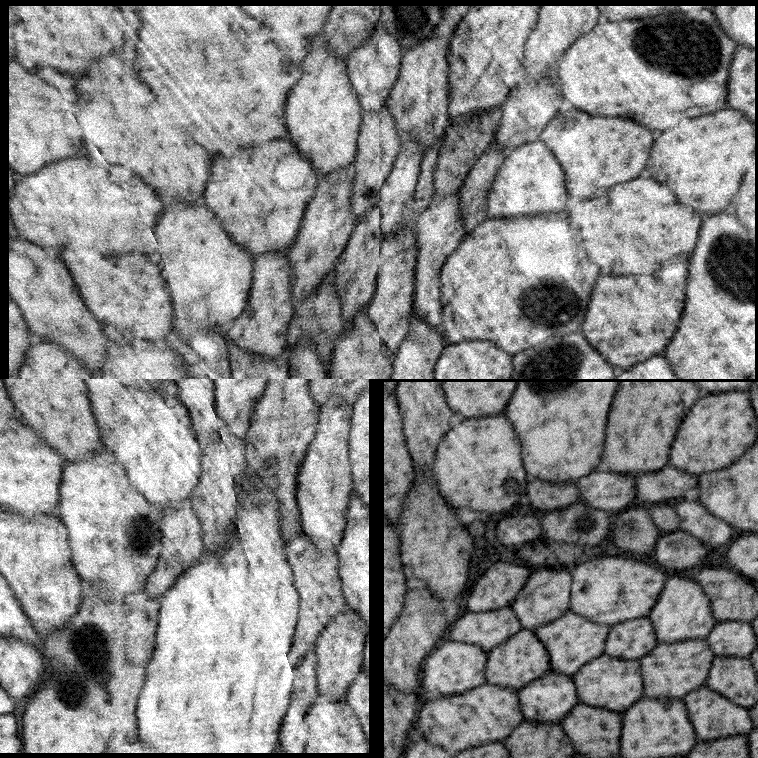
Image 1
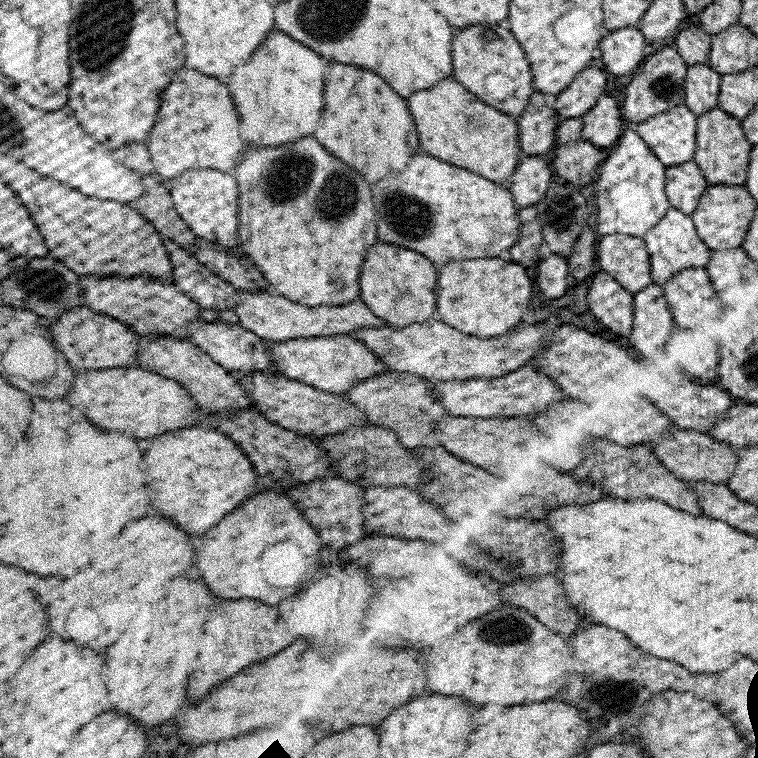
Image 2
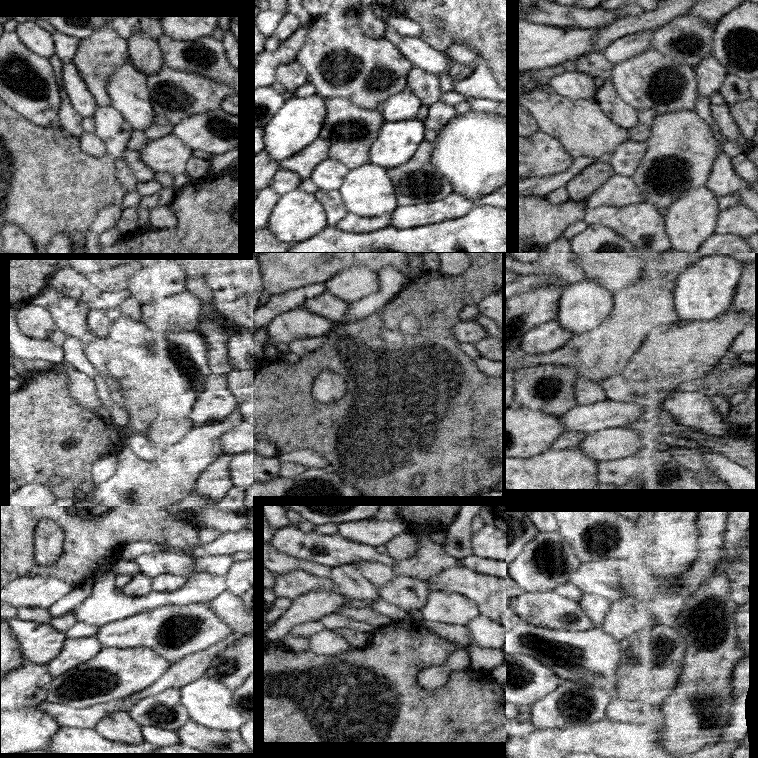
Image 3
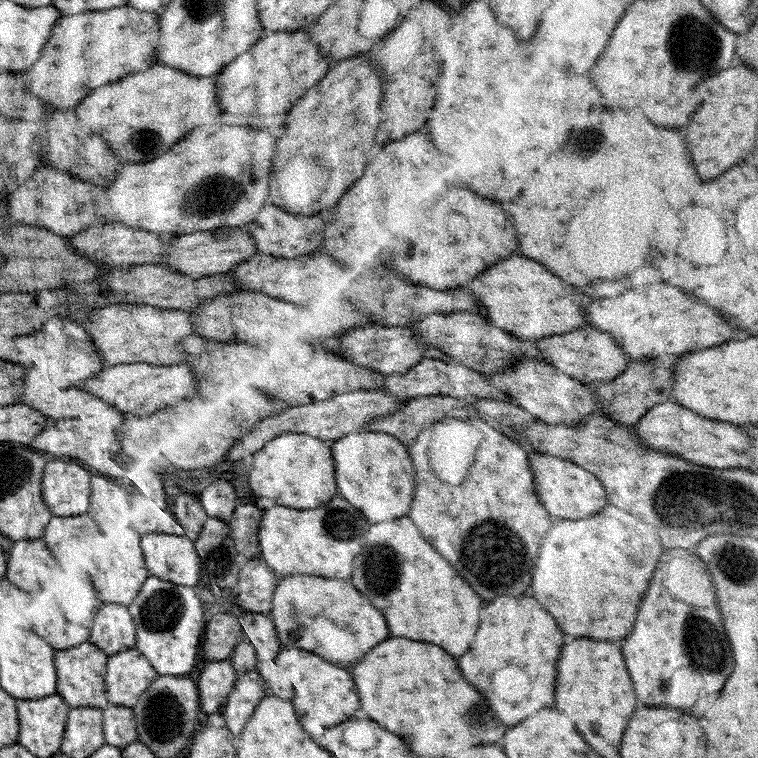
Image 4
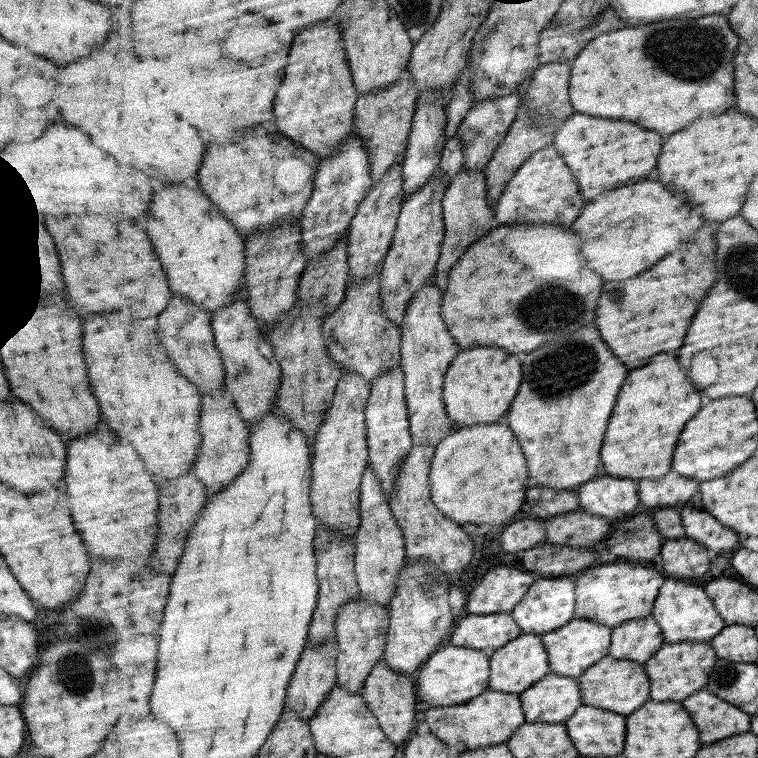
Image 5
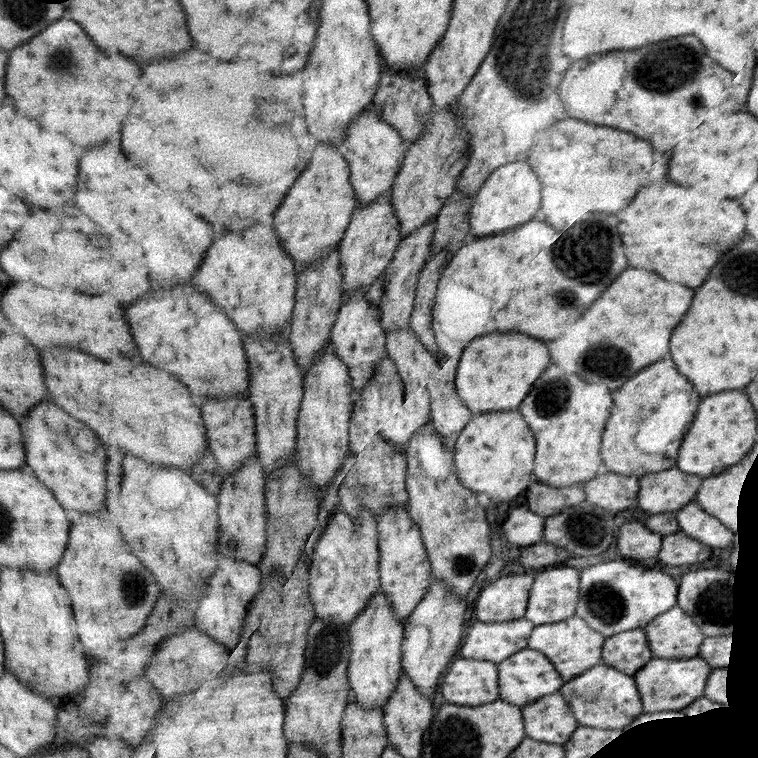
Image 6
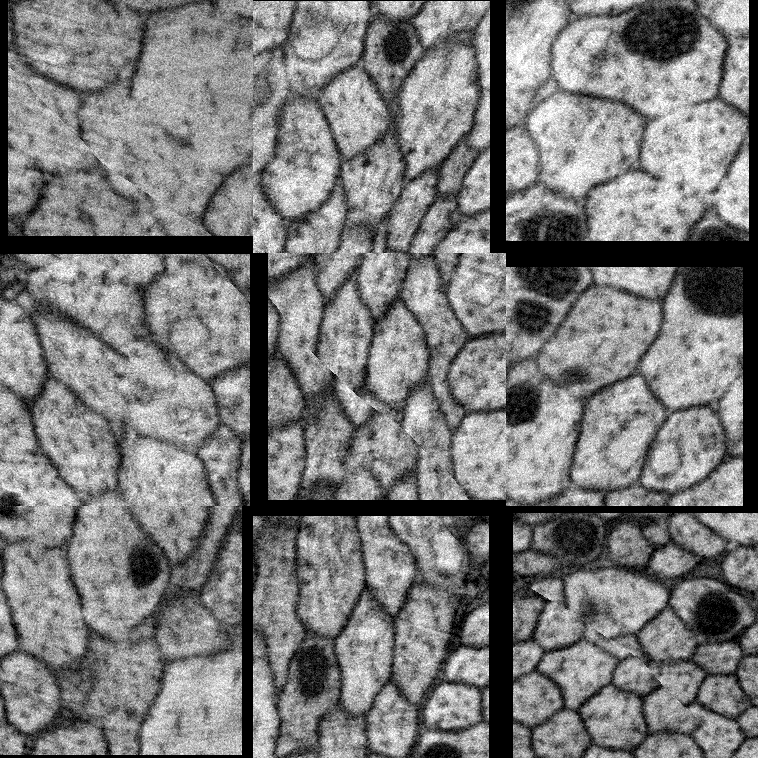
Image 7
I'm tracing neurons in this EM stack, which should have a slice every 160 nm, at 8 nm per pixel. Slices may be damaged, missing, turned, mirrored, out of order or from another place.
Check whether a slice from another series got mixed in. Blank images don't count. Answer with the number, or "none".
3

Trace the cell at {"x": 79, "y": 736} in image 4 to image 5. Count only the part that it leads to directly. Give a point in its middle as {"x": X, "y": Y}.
{"x": 741, "y": 683}

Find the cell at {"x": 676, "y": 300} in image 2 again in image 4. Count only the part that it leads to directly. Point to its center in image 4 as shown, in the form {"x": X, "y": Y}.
{"x": 78, "y": 546}

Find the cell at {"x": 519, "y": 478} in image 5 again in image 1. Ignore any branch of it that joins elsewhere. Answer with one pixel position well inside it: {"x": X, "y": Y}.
{"x": 481, "y": 466}

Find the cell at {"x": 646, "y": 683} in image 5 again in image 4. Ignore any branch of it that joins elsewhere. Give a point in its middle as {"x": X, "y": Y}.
{"x": 51, "y": 626}

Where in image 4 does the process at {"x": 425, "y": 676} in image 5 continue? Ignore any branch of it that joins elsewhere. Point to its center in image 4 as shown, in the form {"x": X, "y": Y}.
{"x": 65, "y": 488}

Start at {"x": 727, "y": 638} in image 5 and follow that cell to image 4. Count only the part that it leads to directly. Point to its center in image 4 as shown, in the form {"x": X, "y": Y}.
{"x": 119, "y": 730}

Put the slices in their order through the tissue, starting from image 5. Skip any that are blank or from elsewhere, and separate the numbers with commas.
5, 1, 2, 7, 6, 4

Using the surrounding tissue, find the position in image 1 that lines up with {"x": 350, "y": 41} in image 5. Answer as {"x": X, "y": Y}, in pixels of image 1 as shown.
{"x": 354, "y": 35}

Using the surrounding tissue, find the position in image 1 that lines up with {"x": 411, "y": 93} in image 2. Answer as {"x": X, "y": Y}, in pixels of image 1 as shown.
{"x": 665, "y": 362}

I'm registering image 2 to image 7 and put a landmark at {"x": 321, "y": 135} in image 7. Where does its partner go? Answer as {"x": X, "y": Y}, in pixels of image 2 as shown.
{"x": 135, "y": 377}

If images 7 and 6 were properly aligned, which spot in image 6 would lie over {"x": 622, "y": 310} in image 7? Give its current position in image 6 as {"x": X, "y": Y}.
{"x": 657, "y": 293}

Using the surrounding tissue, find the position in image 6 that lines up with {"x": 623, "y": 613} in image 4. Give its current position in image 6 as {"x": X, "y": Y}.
{"x": 628, "y": 150}

